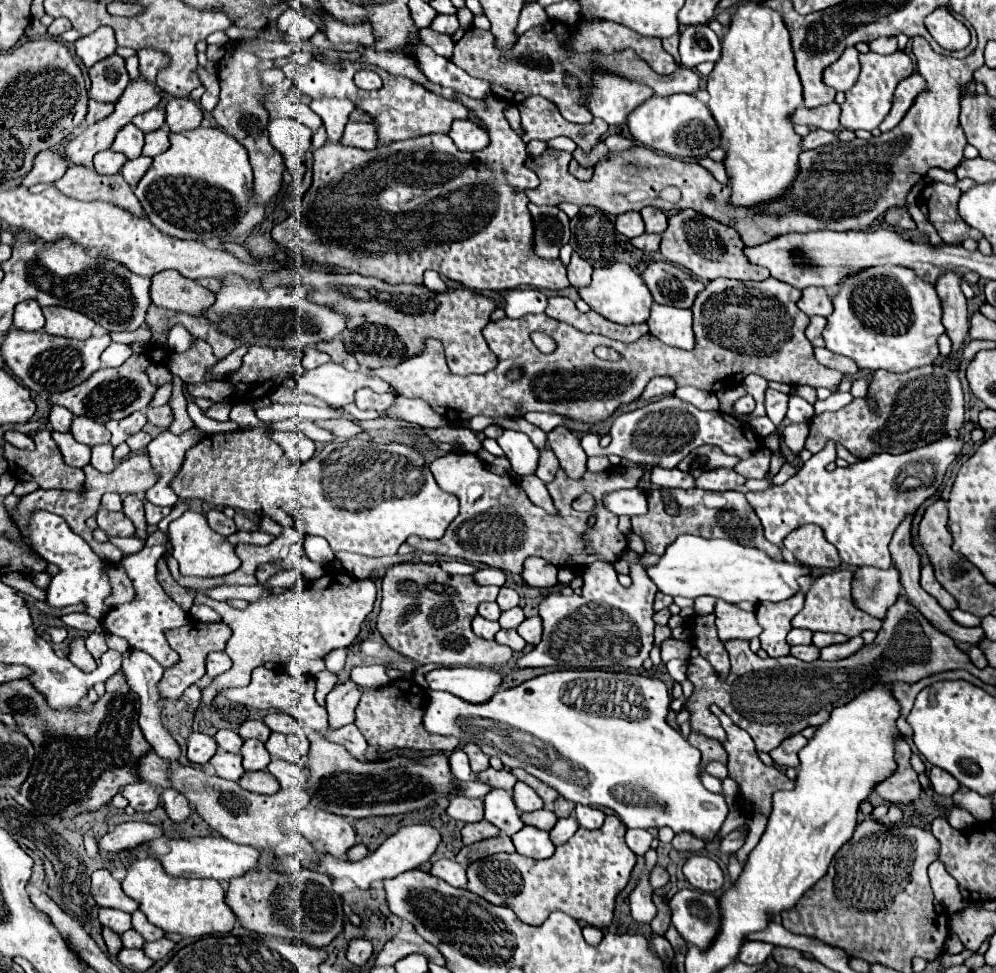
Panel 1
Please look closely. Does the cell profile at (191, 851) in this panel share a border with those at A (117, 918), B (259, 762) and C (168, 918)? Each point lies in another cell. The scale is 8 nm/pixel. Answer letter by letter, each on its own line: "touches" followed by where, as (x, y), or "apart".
A: apart
B: apart
C: touches (182, 876)

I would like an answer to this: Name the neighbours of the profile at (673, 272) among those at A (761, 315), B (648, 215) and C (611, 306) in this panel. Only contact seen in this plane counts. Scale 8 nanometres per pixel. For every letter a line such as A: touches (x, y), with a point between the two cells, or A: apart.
A: touches (696, 296)
B: apart
C: touches (647, 286)

